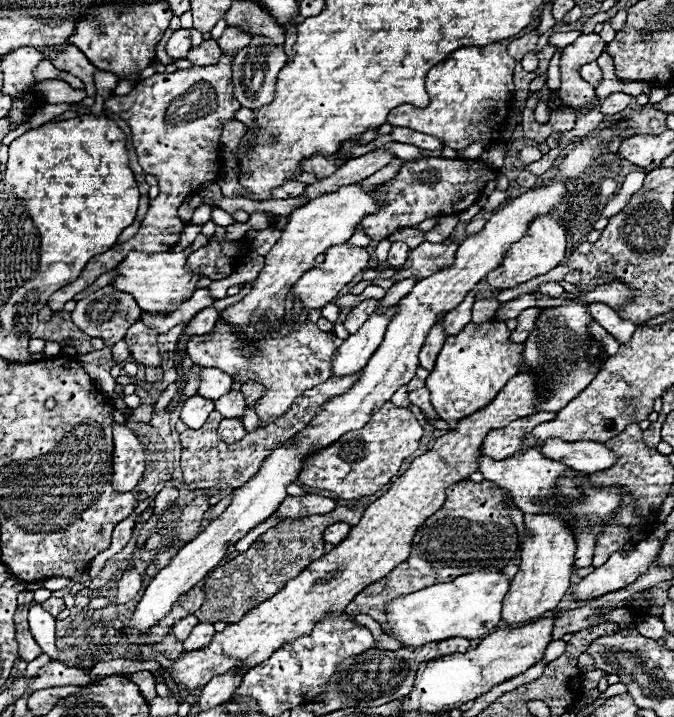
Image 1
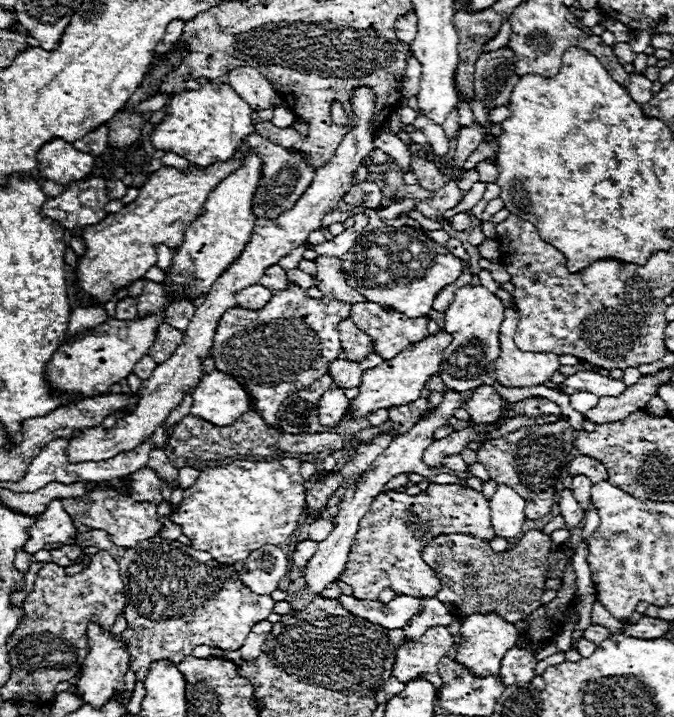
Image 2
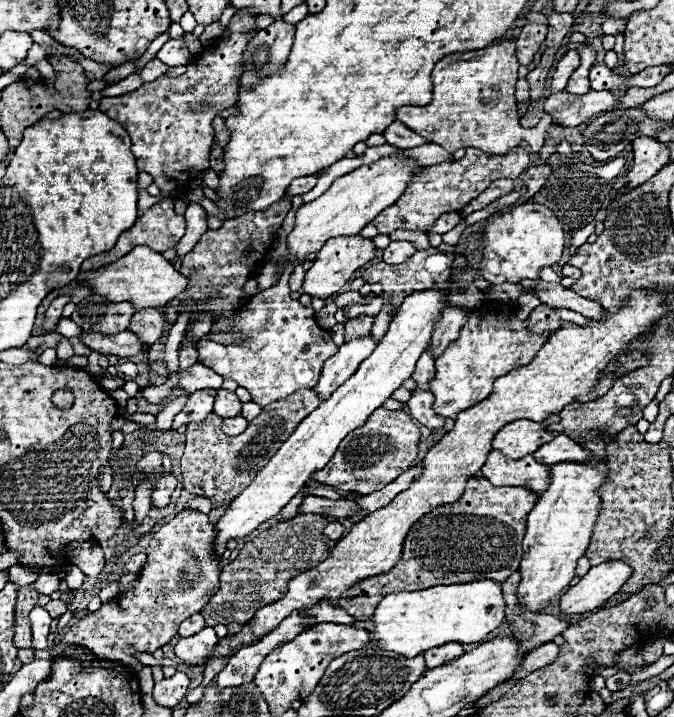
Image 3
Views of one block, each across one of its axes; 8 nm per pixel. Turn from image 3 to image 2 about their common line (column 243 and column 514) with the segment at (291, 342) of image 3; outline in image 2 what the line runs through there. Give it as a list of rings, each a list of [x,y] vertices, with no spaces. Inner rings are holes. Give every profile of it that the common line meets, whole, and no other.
[[[506,308],[504,324],[500,328],[500,356],[496,358],[496,378],[502,386],[522,388],[538,386],[558,370],[558,356],[552,352],[522,352],[514,344],[514,332],[518,326],[518,312]]]

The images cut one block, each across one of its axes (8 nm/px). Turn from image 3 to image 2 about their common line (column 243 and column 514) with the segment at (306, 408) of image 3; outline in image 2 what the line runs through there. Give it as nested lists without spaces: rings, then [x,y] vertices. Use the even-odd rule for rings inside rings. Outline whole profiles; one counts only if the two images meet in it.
[[[560,420],[558,424],[522,428],[522,432],[510,432],[498,440],[482,444],[478,448],[478,462],[488,470],[492,482],[506,484],[526,498],[526,518],[540,520],[548,516],[554,506],[556,484],[562,470],[578,454],[574,438],[576,430],[566,420]]]

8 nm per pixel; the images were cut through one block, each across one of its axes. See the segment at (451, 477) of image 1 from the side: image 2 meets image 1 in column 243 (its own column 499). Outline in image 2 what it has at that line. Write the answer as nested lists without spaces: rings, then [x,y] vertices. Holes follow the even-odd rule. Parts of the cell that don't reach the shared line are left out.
[[[472,614],[472,616],[466,616],[462,620],[462,624],[460,624],[460,636],[462,636],[462,642],[460,642],[458,652],[456,652],[456,662],[462,664],[464,668],[470,668],[470,672],[474,676],[480,676],[480,678],[498,676],[502,656],[510,648],[514,648],[518,644],[518,638],[520,638],[520,634],[516,632],[514,624],[504,622],[494,614],[486,614],[486,616]]]

